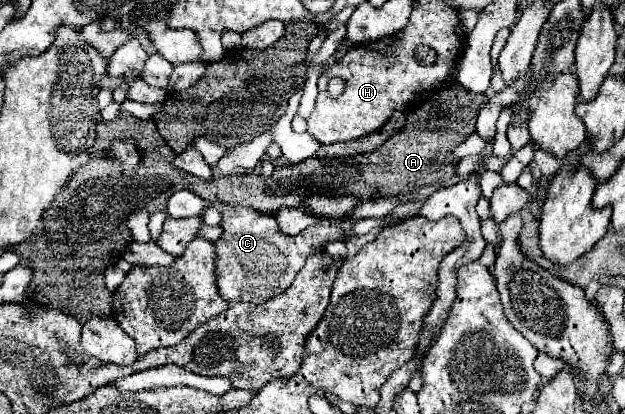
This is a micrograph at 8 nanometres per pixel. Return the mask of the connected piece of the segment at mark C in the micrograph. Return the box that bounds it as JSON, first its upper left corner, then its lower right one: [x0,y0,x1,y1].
[214,204,344,304]

